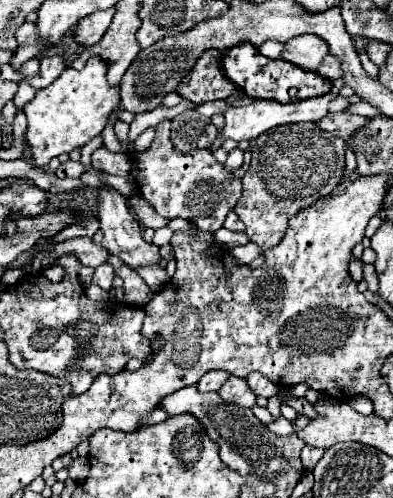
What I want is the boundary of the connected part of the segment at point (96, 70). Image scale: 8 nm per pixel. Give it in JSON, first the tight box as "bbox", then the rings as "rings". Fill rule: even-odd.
{"bbox":[24,56,120,168],"rings":[[[92,56],[82,70],[66,68],[58,80],[38,90],[36,98],[24,106],[28,118],[26,144],[32,152],[32,164],[44,168],[52,158],[82,148],[104,130],[110,114],[120,108],[120,84],[110,84],[106,74],[108,62]]]}

